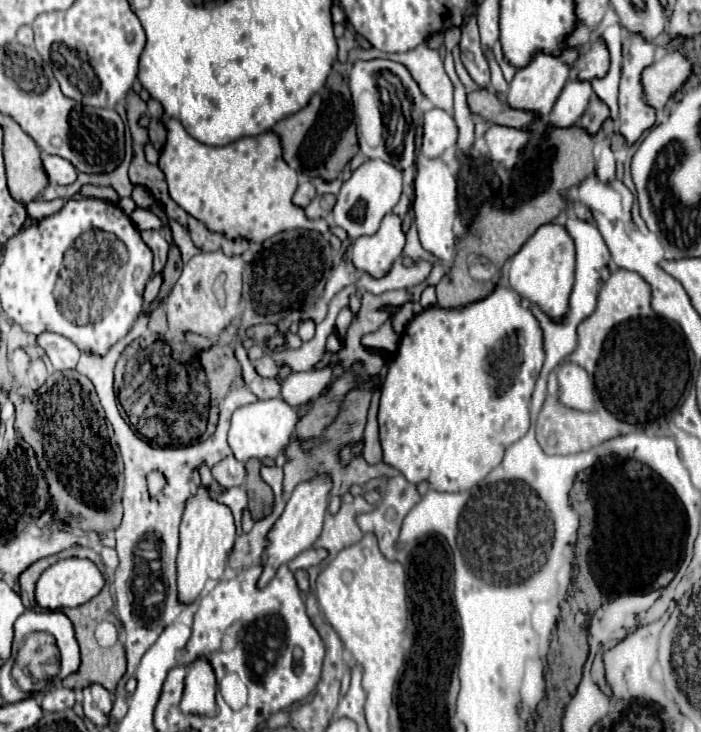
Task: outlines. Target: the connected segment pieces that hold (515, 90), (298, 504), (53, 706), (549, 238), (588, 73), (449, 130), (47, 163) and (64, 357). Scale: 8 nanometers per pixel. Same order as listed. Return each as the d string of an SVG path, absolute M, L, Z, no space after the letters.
M564 51L564 55L560 55L560 59L556 59L556 55L536 55L536 59L532 59L532 63L528 63L528 67L520 67L520 71L516 71L516 75L510 83L510 93L506 97L510 107L530 109L540 115L550 115L564 83L568 81L568 77L572 73L572 67L568 67L568 63L572 63L572 59L576 59L576 51Z
M318 477L310 483L300 483L294 489L294 493L290 495L290 499L286 503L284 513L280 515L280 519L274 523L274 527L266 535L268 545L266 545L262 559L260 559L262 575L258 579L258 589L268 585L268 581L276 575L280 565L296 559L300 553L308 551L316 543L316 539L320 537L320 531L322 531L322 523L328 513L328 491L330 491L328 477Z
M58 687L58 689L52 689L44 695L42 709L44 711L64 711L64 709L74 707L74 701L76 701L76 691L74 689Z
M554 221L540 227L514 255L508 279L510 287L518 295L528 297L532 303L538 303L550 317L558 319L560 315L564 315L574 283L574 241L568 229Z
M602 39L592 41L588 47L588 53L584 53L582 59L586 61L586 69L580 69L580 73L578 73L580 79L602 77L608 71L608 51L606 51Z
M430 109L424 113L424 141L420 147L424 157L440 157L446 149L456 145L456 139L456 123L446 111Z
M42 155L42 167L44 167L44 173L48 175L48 181L58 185L70 185L76 181L76 175L78 175L78 171L72 169L70 161L56 155Z
M42 333L38 337L40 347L46 351L48 359L54 363L54 369L74 369L80 357L80 349L62 335L56 333Z

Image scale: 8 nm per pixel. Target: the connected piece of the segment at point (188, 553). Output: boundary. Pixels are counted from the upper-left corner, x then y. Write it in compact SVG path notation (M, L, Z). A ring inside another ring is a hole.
M198 485L196 493L188 499L180 523L180 553L178 553L178 595L182 603L198 599L206 581L220 579L224 573L228 551L234 545L236 529L228 505L212 497L206 485Z

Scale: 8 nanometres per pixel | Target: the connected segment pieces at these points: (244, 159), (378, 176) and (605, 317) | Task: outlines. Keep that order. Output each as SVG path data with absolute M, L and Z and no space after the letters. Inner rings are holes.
M166 117L164 127L168 135L160 151L158 167L166 177L168 191L184 211L188 211L194 219L202 221L210 231L224 233L224 237L232 241L246 239L250 243L262 243L264 239L270 239L272 235L286 229L311 229L321 234L329 231L329 225L324 219L312 221L304 215L302 207L296 207L292 203L292 195L298 187L298 173L284 161L280 135L276 135L274 131L266 131L256 137L244 137L224 147L210 147L190 137L178 119Z
M366 159L340 187L338 201L334 205L334 223L342 227L352 239L376 233L382 217L390 213L392 207L398 203L402 193L402 181L404 171L400 171L398 167L392 167L382 159Z
M624 269L612 271L598 291L598 303L594 313L588 319L584 319L584 323L580 323L578 347L574 349L574 353L566 357L566 361L578 363L588 371L588 375L594 375L602 343L608 331L612 331L612 327L620 327L620 323L628 323L628 319L652 319L652 315L656 313L650 307L650 285L634 271L624 271Z

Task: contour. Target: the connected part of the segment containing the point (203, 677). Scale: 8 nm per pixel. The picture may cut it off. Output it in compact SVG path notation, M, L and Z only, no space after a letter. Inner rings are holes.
M198 659L192 663L186 675L186 687L180 701L180 709L184 713L198 713L198 715L212 715L216 711L216 677L212 667Z

